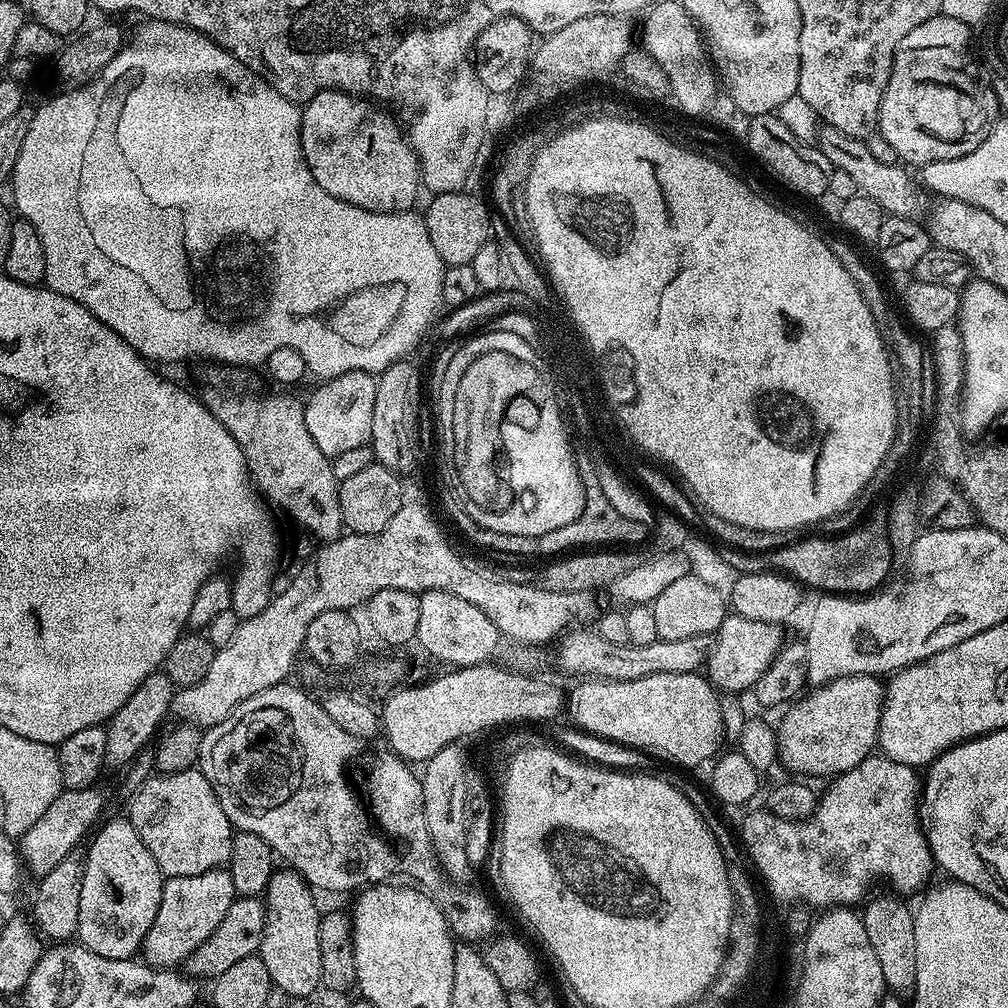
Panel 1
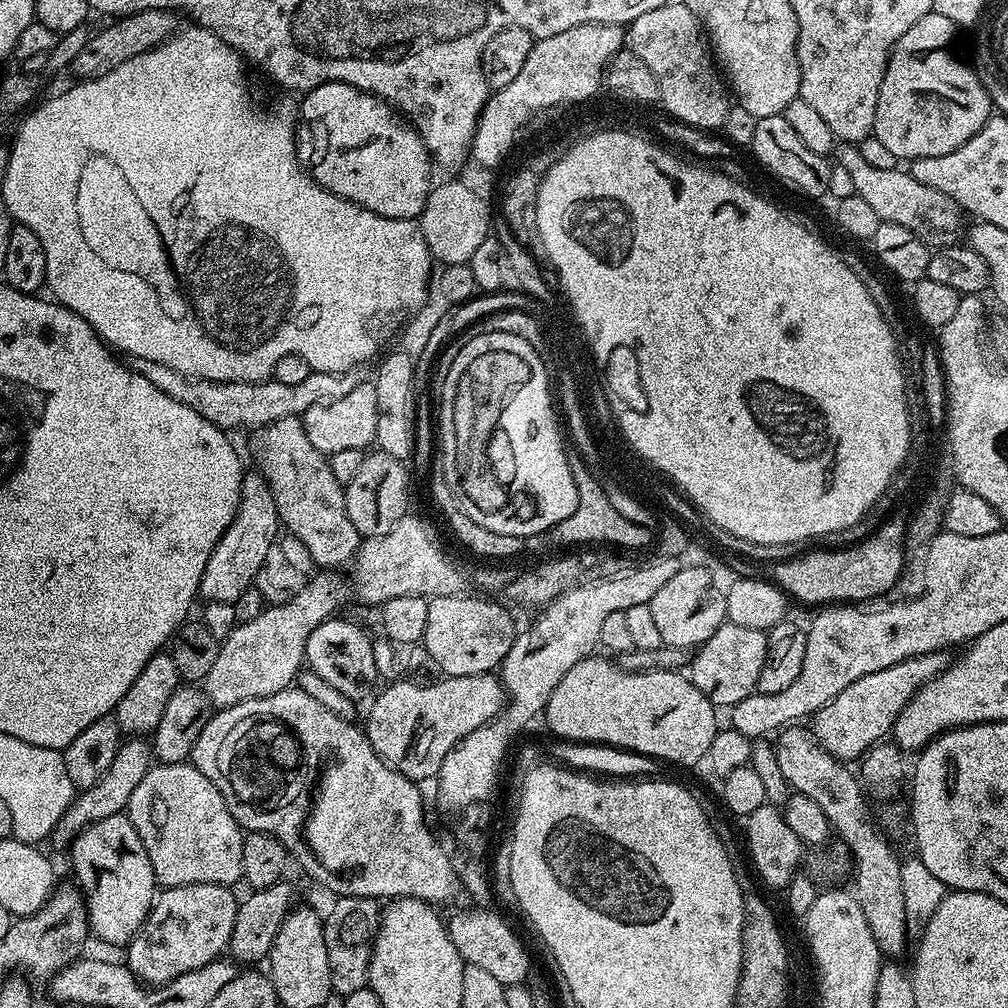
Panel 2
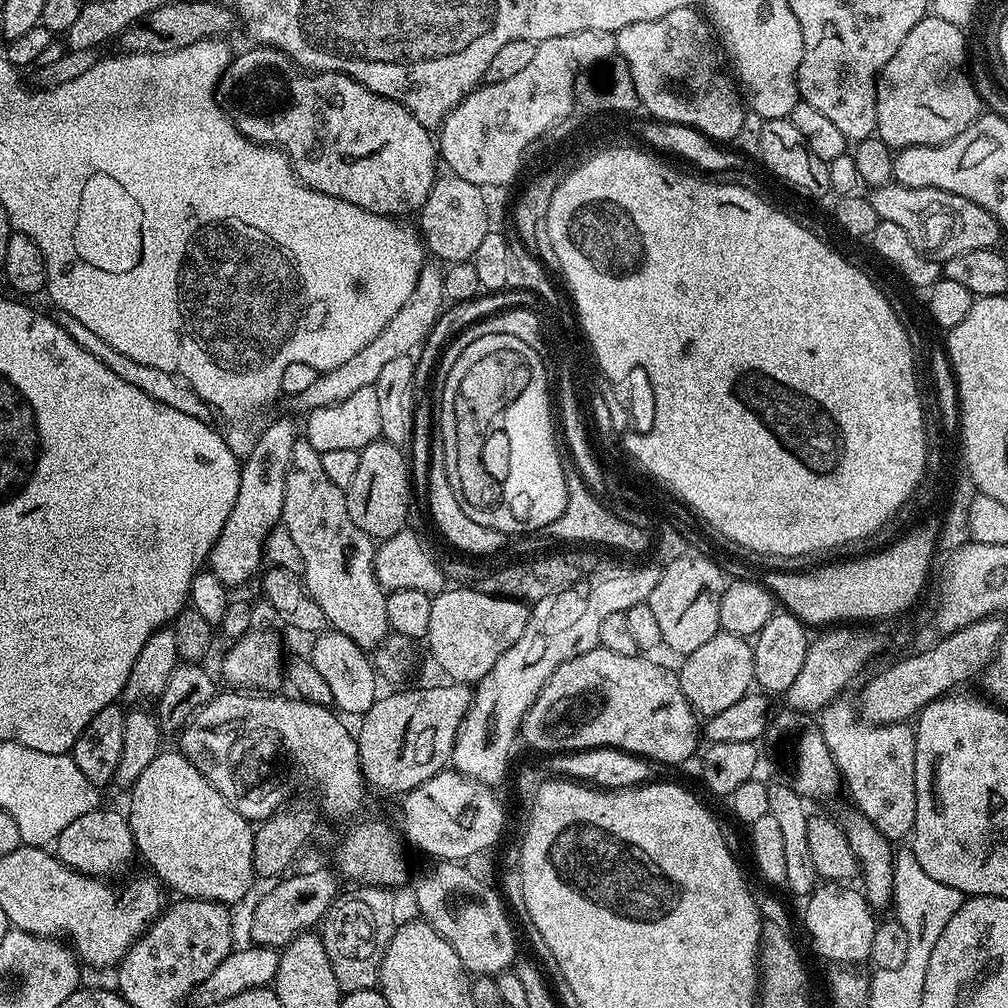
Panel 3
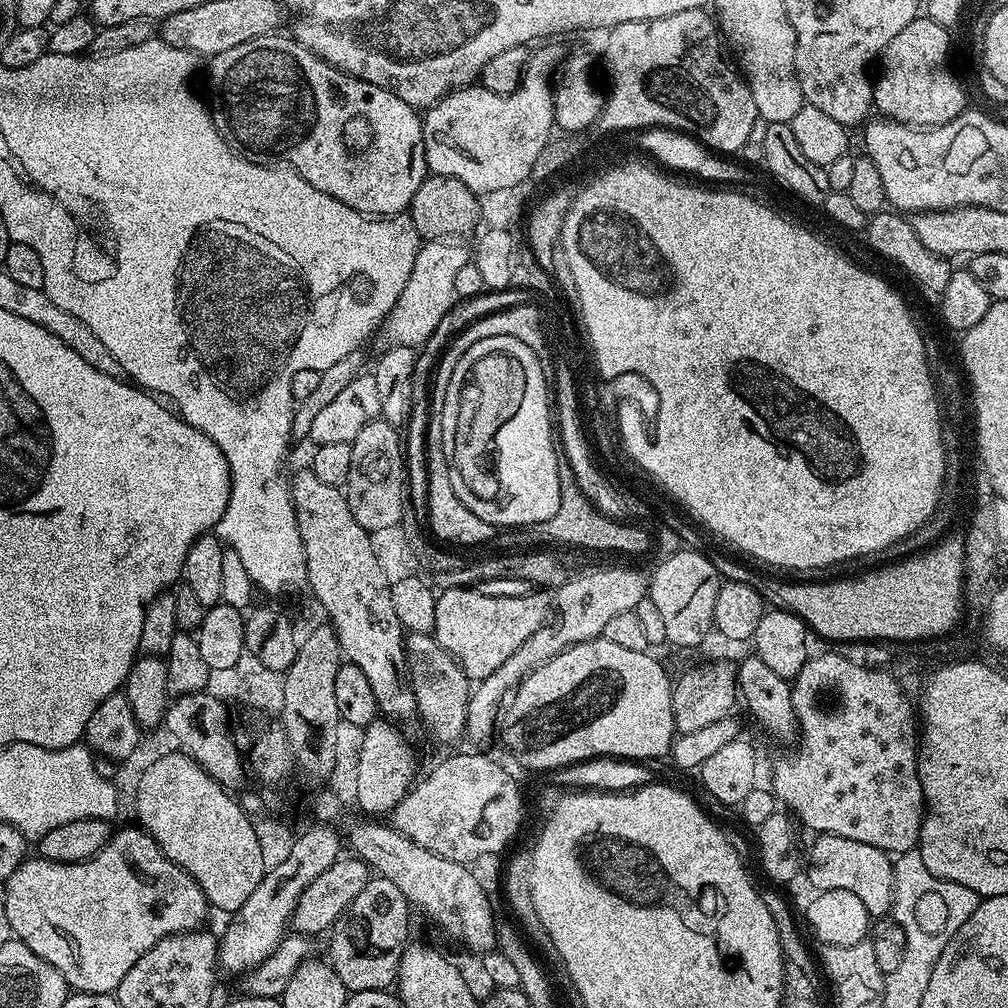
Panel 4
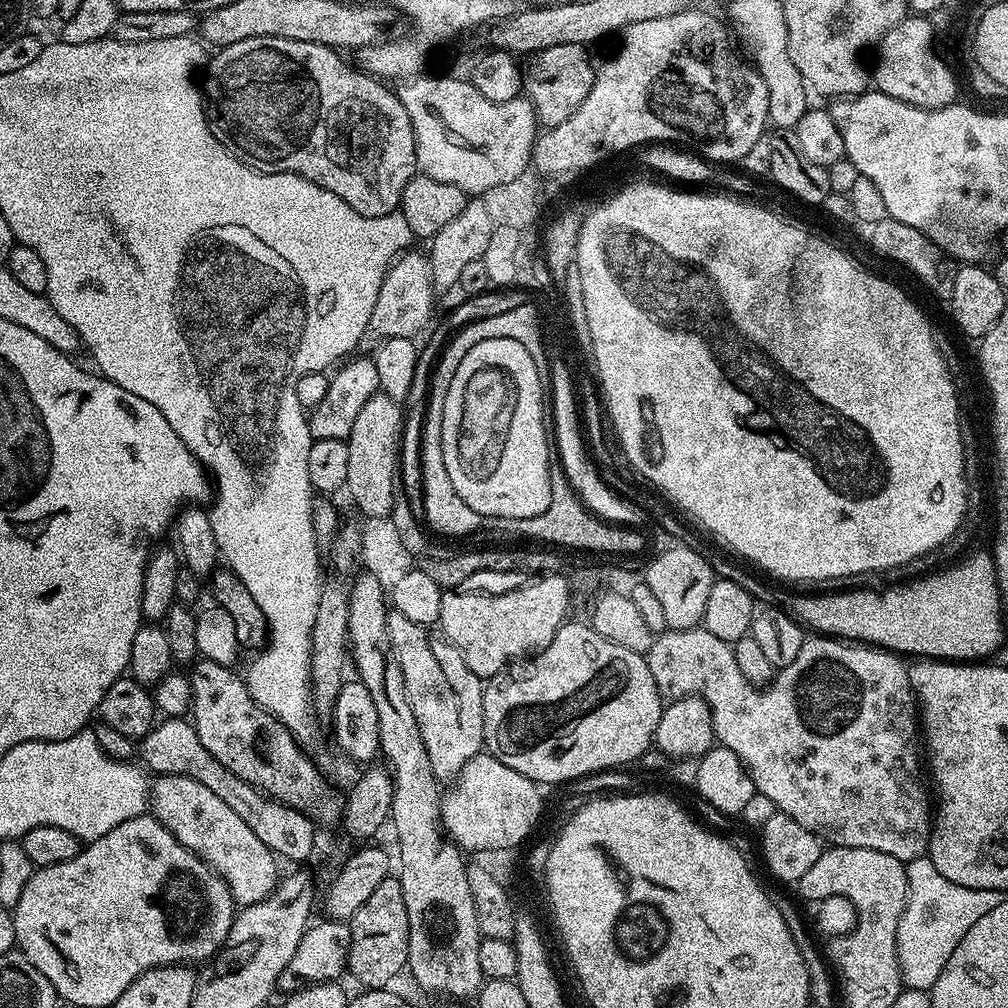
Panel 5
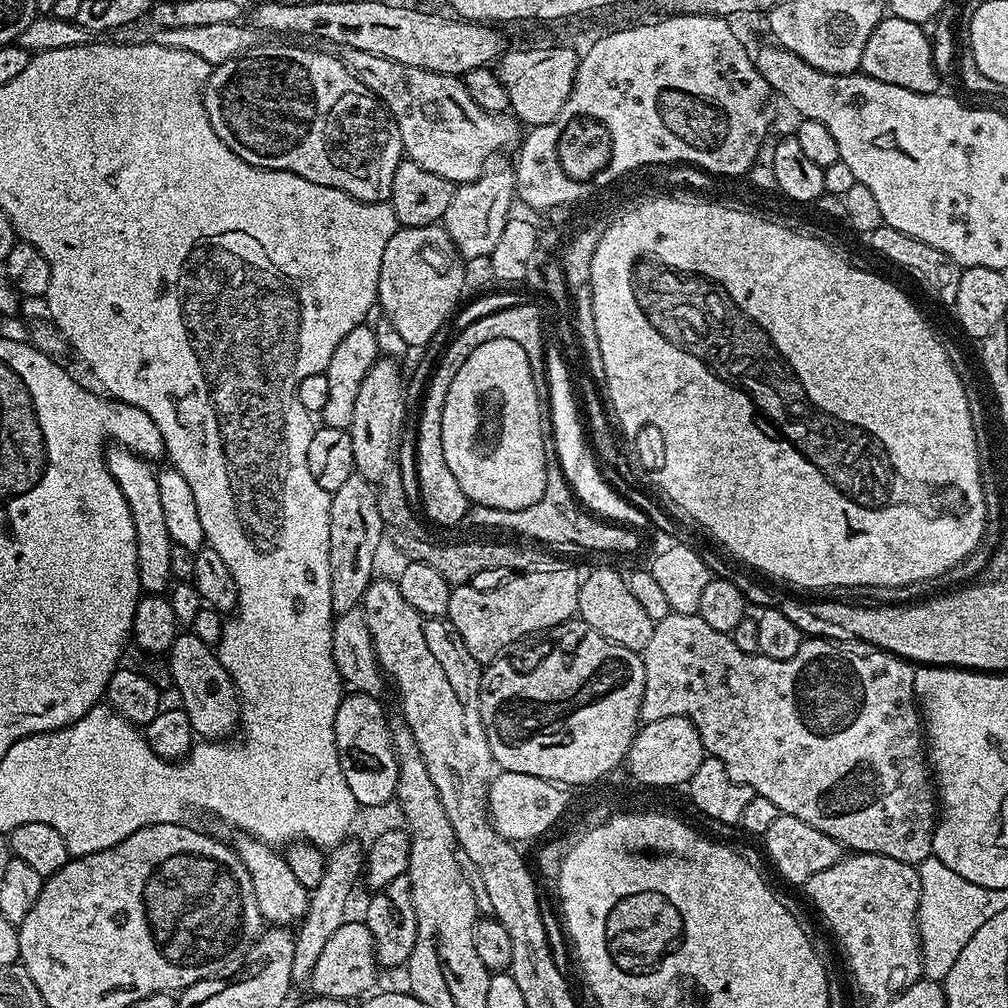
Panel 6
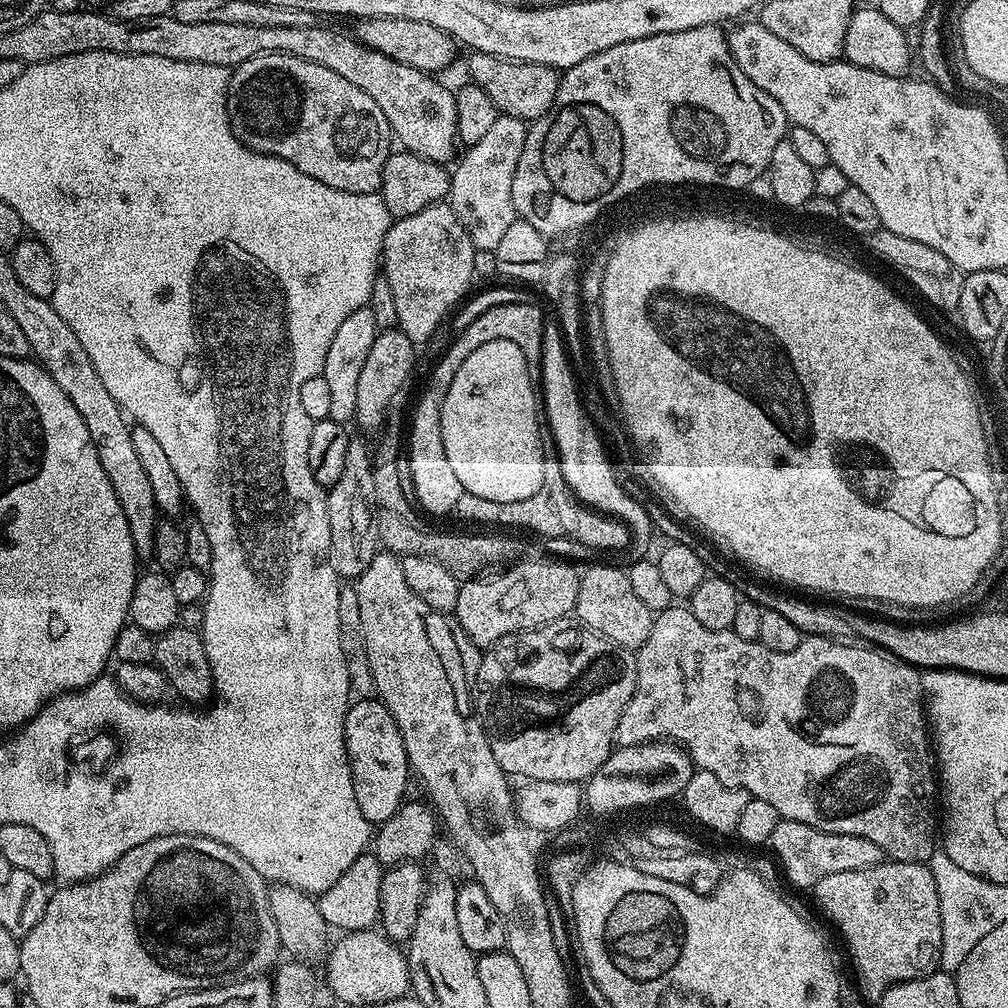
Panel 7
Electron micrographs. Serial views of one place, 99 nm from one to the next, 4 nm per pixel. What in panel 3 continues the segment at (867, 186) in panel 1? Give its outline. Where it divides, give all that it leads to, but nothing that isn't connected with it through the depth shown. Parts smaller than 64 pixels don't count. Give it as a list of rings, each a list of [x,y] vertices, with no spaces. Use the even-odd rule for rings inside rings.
[[[893,182],[871,189],[870,199],[881,221],[894,222],[894,226],[906,230],[910,242],[937,262],[954,258],[954,254],[966,254],[966,250],[996,248],[999,245],[1002,235],[1000,224],[990,213],[982,210],[982,206],[958,194]]]

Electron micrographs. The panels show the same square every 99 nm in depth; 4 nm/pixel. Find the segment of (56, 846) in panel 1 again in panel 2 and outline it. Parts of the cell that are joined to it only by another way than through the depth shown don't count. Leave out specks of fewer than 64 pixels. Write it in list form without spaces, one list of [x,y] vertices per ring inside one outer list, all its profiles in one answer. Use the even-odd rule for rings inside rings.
[[[125,739],[120,745],[114,762],[110,762],[110,770],[106,770],[106,774],[102,774],[102,778],[98,778],[98,782],[94,782],[94,786],[83,789],[73,799],[72,804],[66,810],[66,814],[62,814],[62,818],[57,822],[56,828],[50,835],[51,843],[64,844],[64,846],[71,845],[72,839],[88,824],[93,824],[102,818],[121,815],[127,809],[130,794],[134,794],[138,782],[142,782],[142,778],[146,778],[148,769],[153,767],[153,764],[152,745],[147,739]]]

